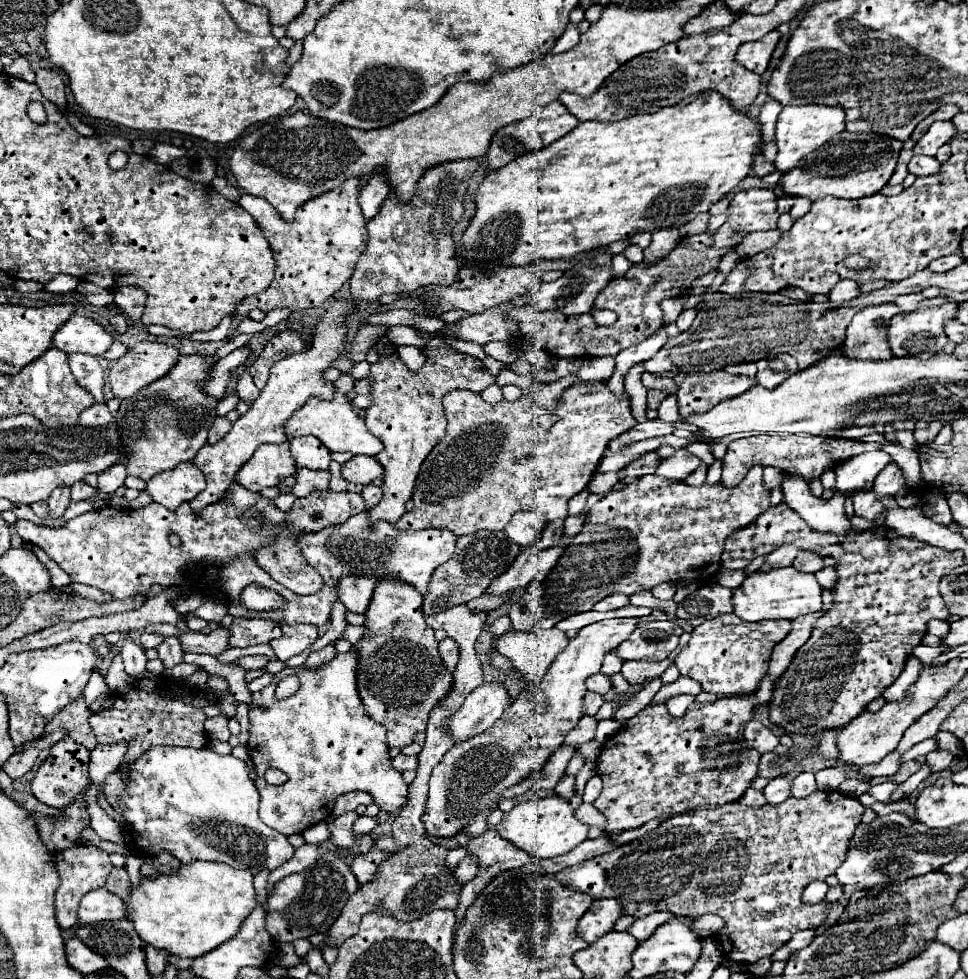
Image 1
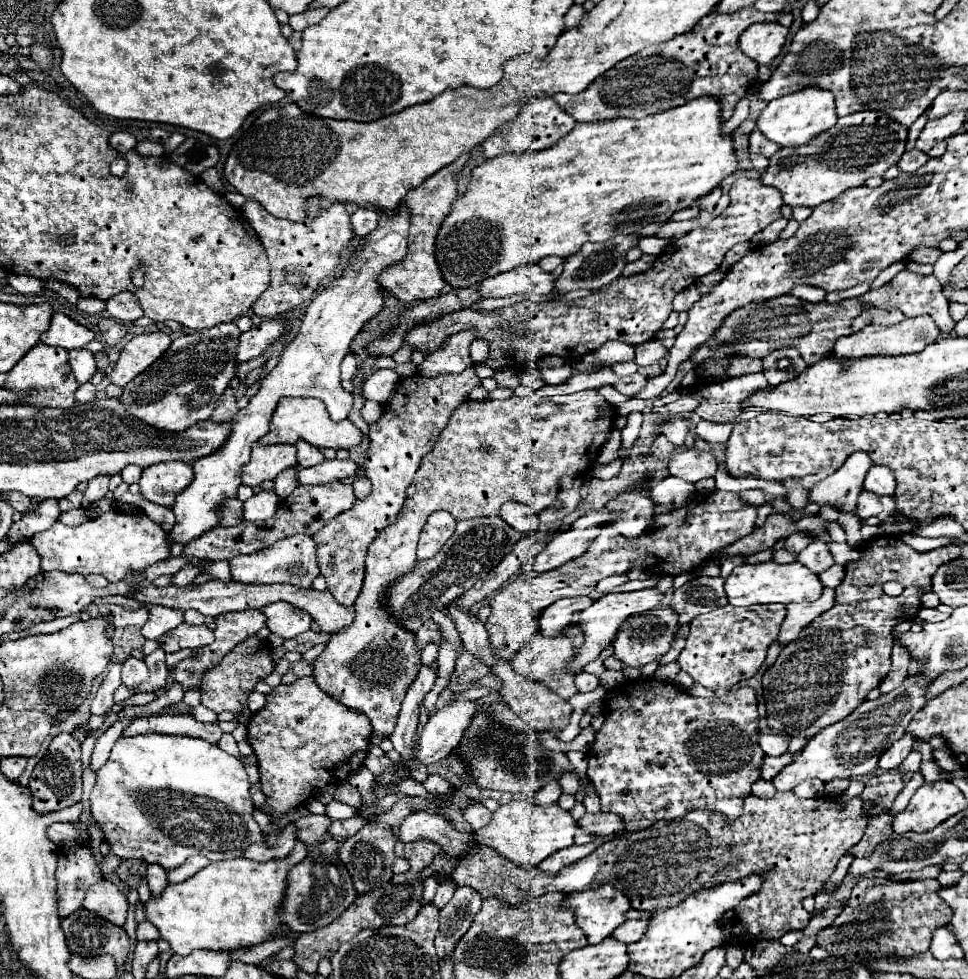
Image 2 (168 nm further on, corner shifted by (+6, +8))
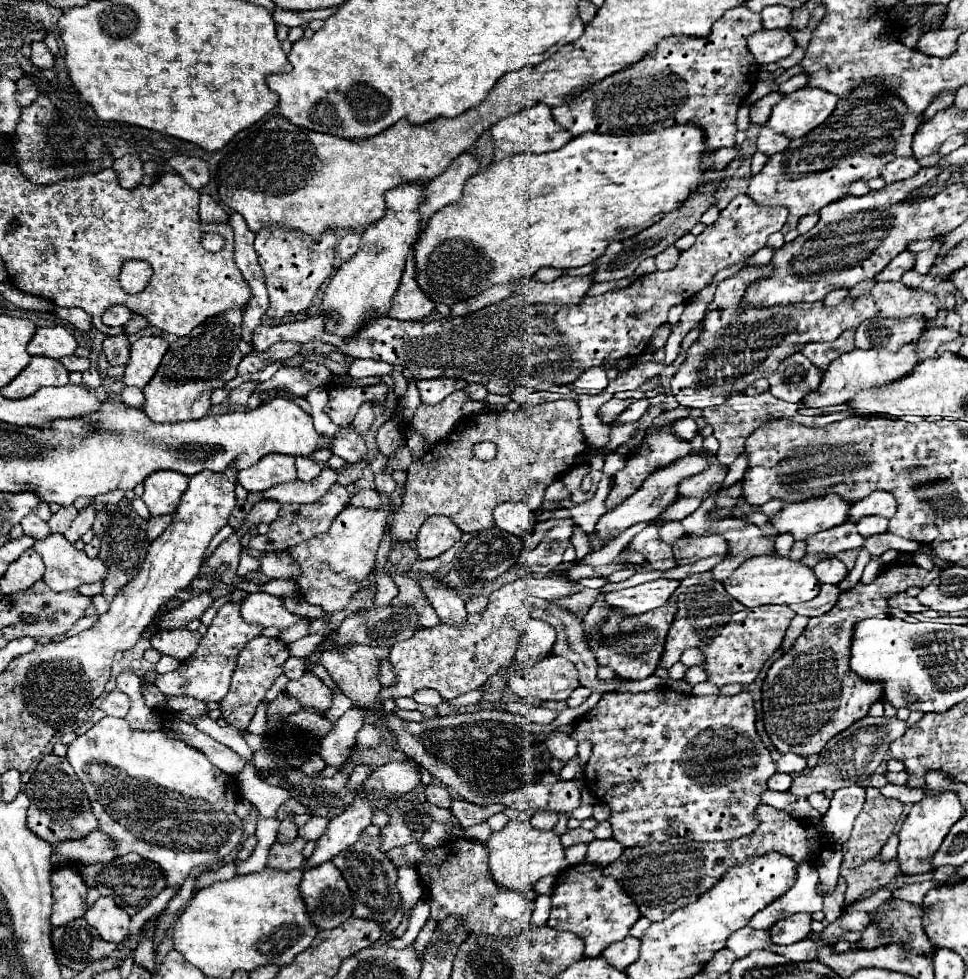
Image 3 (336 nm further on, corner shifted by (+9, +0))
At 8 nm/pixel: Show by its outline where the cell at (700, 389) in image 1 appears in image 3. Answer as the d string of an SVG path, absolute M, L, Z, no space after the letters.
M769 391L761 393L761 395L733 395L731 399L725 401L725 405L705 413L705 419L713 425L713 435L717 437L717 441L721 443L719 451L717 451L717 459L723 465L731 465L745 449L745 441L749 435L753 435L759 427L763 427L767 421L771 419L789 419L791 415L795 415L799 411L799 405L795 403L787 403L781 401L777 397L773 397Z

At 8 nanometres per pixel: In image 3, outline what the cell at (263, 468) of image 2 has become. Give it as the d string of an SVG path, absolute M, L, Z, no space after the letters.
M267 455L259 463L255 463L249 469L243 469L237 473L239 483L247 491L265 491L273 485L295 481L295 457L291 455Z

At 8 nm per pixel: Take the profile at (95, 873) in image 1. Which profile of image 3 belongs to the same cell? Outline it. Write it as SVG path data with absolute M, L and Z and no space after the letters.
M57 869L51 873L51 889L53 889L53 911L51 925L61 927L85 913L85 895L87 887L83 879L73 869Z

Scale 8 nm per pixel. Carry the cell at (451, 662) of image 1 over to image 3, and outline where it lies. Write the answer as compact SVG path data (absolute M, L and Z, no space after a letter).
M427 787L425 795L427 795L427 801L431 801L433 805L439 805L443 809L451 809L453 797L445 787Z

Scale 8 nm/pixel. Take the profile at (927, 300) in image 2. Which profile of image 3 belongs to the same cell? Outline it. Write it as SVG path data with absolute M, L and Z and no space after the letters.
M771 265L763 267L743 267L733 277L723 279L717 285L717 293L713 303L707 307L707 315L703 319L703 331L699 339L687 351L687 357L675 377L671 379L671 393L677 397L681 405L691 409L705 409L713 405L721 405L727 397L735 393L745 393L745 389L761 377L763 371L775 371L777 363L785 357L791 357L807 343L821 343L821 341L835 341L843 331L851 327L859 327L865 319L875 315L881 317L907 317L907 315L923 315L927 321L933 321L937 315L937 299L929 291L913 291L907 289L901 281L895 283L875 283L875 287L859 297L845 297L839 305L827 307L823 301L815 303L799 303L799 305L773 305L773 307L741 307L747 287L757 283L763 277L771 275Z

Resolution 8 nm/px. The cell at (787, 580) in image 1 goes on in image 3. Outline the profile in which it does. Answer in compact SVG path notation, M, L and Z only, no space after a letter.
M751 557L741 567L737 567L731 577L723 581L723 587L727 593L743 603L745 607L757 607L765 603L777 603L777 605L793 605L801 601L809 601L819 595L819 581L811 567L793 561L789 557Z

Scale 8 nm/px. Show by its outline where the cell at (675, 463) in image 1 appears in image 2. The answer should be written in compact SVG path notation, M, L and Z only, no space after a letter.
M682 449L668 461L668 471L674 477L696 483L704 477L714 477L716 459L712 453L700 453L698 449Z

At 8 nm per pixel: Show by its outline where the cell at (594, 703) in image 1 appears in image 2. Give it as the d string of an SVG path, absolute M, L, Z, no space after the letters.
M536 633L532 637L532 641L528 645L524 645L520 651L514 653L512 657L512 667L516 669L516 673L524 675L526 679L534 679L534 681L540 681L544 685L548 685L548 689L552 689L556 695L560 695L562 699L570 699L578 693L576 685L574 685L574 675L570 675L568 671L562 671L564 669L564 663L572 657L572 641L564 635L556 635L556 637L546 637L542 633Z

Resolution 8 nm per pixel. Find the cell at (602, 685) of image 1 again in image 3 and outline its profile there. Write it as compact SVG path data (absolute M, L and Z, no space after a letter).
M577 687L571 697L567 699L567 705L569 707L579 707L581 703L585 703L585 699L591 695L591 689L585 689L585 687Z

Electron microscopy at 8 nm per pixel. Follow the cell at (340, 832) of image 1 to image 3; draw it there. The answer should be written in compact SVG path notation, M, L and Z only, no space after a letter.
M295 839L291 845L273 843L273 847L269 851L267 867L279 869L279 871L293 871L293 869L303 867L303 861L305 861L301 855L303 845L305 845L305 841L299 841L299 839Z

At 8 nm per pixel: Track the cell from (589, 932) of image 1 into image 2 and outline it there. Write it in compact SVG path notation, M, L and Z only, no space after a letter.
M602 885L598 889L566 895L566 907L576 911L576 923L584 931L588 943L600 943L602 939L612 935L612 931L618 925L622 925L626 921L626 911L630 909L630 901L622 891L614 889L612 885Z

